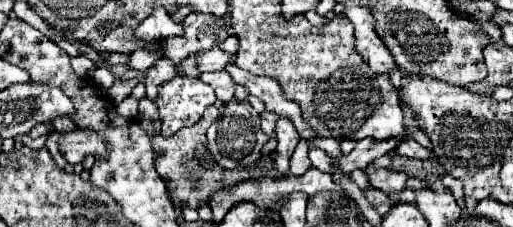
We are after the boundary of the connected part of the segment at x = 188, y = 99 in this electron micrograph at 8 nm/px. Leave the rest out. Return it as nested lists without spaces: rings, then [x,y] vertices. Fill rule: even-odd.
[[[178,77],[172,81],[164,81],[158,87],[158,97],[156,97],[156,105],[158,105],[158,113],[162,119],[162,135],[170,137],[174,133],[178,133],[184,127],[192,127],[194,123],[200,121],[204,109],[208,105],[212,105],[216,101],[216,95],[212,93],[210,85],[204,85],[200,79],[192,79],[192,77]]]

